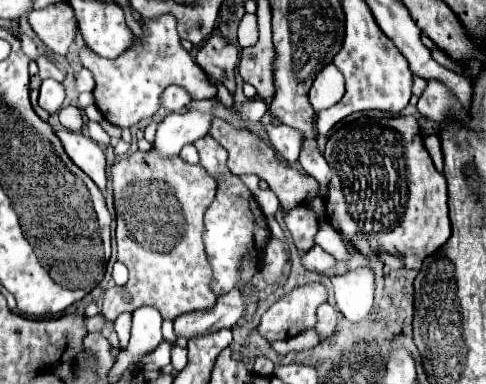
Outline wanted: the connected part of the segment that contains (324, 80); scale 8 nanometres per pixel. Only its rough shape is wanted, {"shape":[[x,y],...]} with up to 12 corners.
{"shape":[[328,64],[308,90],[314,112],[344,96],[344,76]]}

